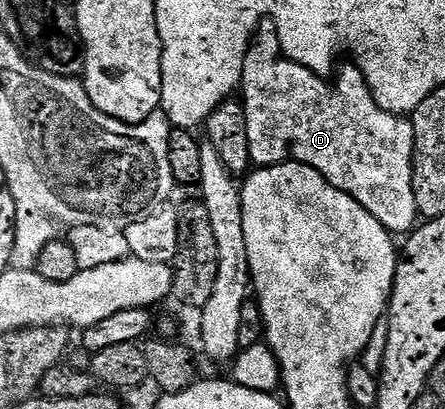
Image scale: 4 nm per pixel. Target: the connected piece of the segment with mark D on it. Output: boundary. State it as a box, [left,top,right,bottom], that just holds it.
[240,44,420,234]

